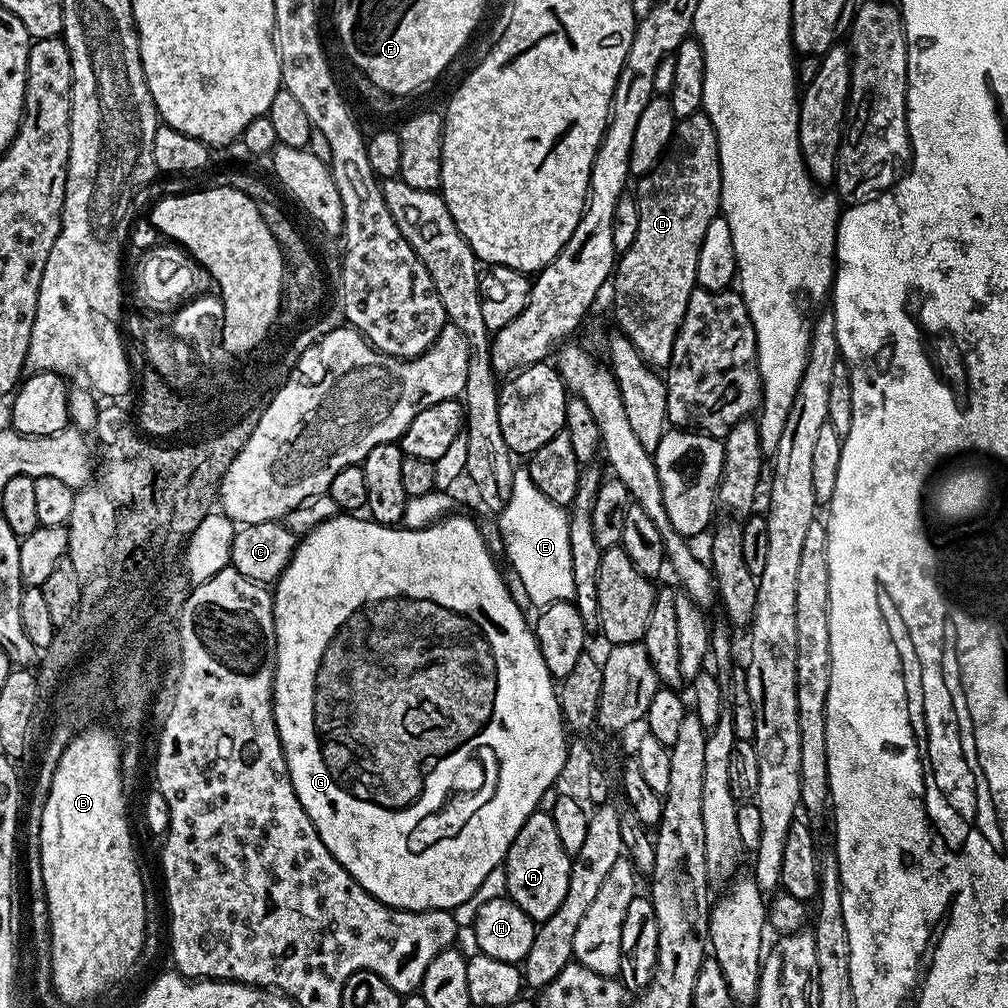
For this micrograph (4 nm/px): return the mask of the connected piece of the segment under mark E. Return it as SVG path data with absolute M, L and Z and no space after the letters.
M520 466L513 474L513 493L509 504L498 514L500 519L500 538L494 532L488 532L486 539L488 547L498 552L504 543L504 552L508 555L510 568L522 578L523 585L530 596L533 606L543 606L562 602L574 601L574 570L570 570L570 530L568 529L569 513L561 505L550 502L538 486L534 486L534 478L530 478L527 467Z

